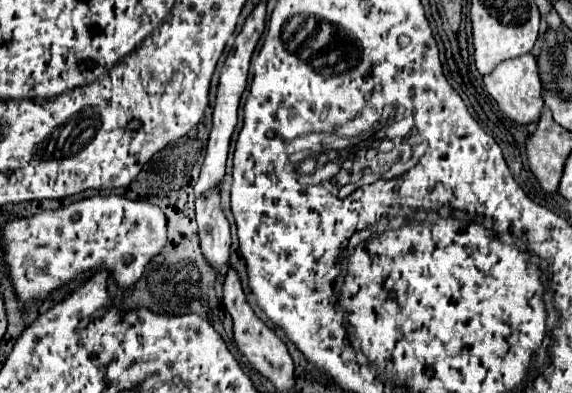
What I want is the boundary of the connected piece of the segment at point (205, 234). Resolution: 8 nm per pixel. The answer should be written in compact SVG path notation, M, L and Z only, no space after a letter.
M220 189L196 201L200 249L208 265L224 279L230 271L230 223L220 209Z

